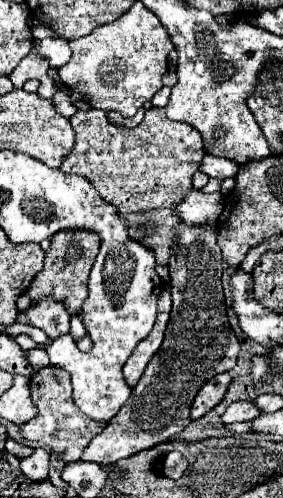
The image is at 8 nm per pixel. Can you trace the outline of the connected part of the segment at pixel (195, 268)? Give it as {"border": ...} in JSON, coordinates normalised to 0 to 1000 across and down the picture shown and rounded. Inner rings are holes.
{"border":[[[636,450],[622,458],[629,482],[608,498],[608,514],[594,526],[601,538],[601,582],[608,582],[608,627],[601,647],[587,659],[580,687],[565,703],[537,715],[523,727],[502,759],[466,779],[459,799],[445,811],[417,823],[417,831],[382,847],[360,871],[346,871],[325,892],[297,904],[290,924],[339,928],[339,932],[403,932],[431,920],[459,920],[466,912],[488,912],[495,904],[523,904],[565,888],[594,888],[615,871],[643,867],[671,847],[671,819],[700,791],[700,783],[749,763],[763,751],[806,747],[834,735],[834,719],[848,707],[848,683],[834,679],[827,663],[813,659],[799,614],[792,614],[792,590],[784,590],[784,506],[763,490],[770,458],[763,454],[664,454]]]}

